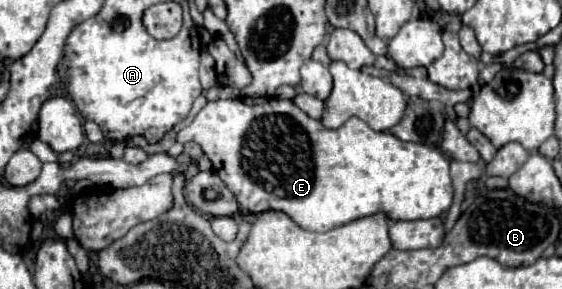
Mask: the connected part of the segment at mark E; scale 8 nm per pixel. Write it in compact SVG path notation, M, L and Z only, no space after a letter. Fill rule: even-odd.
M237 97L209 101L193 123L177 133L177 141L193 141L203 149L243 209L249 213L283 211L307 231L329 231L379 211L385 211L391 219L431 219L445 213L453 201L449 161L437 149L405 143L389 131L373 131L359 117L351 117L335 131L325 129L321 121L311 119L293 101L285 99Z

